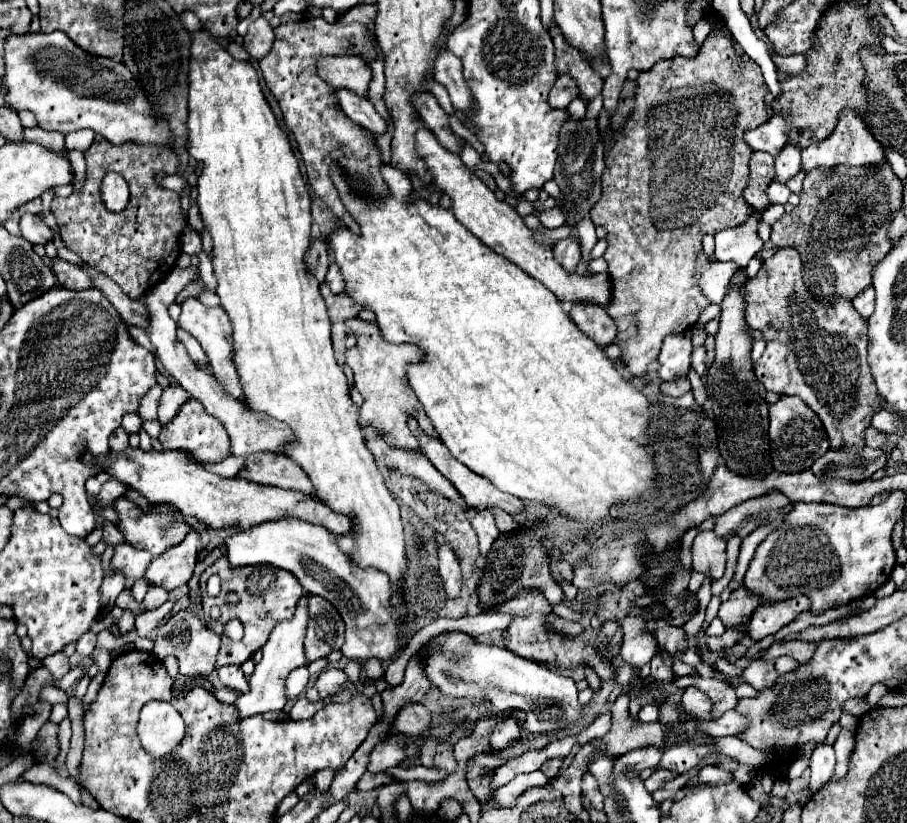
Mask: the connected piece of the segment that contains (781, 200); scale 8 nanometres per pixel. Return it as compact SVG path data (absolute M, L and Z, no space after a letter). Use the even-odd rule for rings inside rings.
M773 181L767 190L767 195L771 205L785 205L791 195L791 191L785 184Z

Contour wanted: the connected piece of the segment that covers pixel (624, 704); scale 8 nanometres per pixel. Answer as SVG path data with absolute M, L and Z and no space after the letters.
M621 693L617 697L611 709L613 725L609 733L603 739L599 739L599 745L603 743L603 747L607 747L607 751L613 751L613 755L623 755L637 747L663 743L663 725L659 721L643 723L631 717L629 699L631 693Z

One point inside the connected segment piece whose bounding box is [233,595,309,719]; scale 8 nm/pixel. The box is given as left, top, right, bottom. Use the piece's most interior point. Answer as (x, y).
(283, 652)

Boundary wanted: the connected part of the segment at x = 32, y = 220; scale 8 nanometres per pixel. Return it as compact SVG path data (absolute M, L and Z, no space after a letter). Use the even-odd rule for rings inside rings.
M31 213L21 215L19 227L21 227L21 237L33 245L39 245L39 243L45 245L53 241L53 231L41 221L39 215L31 215Z

